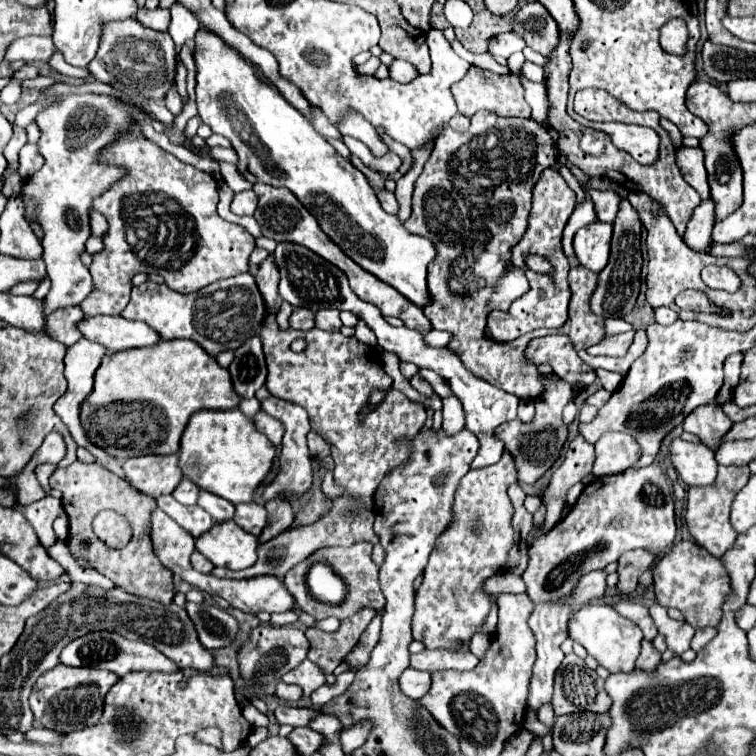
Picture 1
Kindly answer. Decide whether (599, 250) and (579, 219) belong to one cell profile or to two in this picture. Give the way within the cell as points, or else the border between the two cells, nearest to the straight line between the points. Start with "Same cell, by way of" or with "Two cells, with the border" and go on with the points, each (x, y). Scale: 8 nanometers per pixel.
Two cells, with the border (576, 263), (575, 252), (572, 248), (572, 242), (575, 233), (579, 229), (582, 229), (583, 227), (598, 222)

